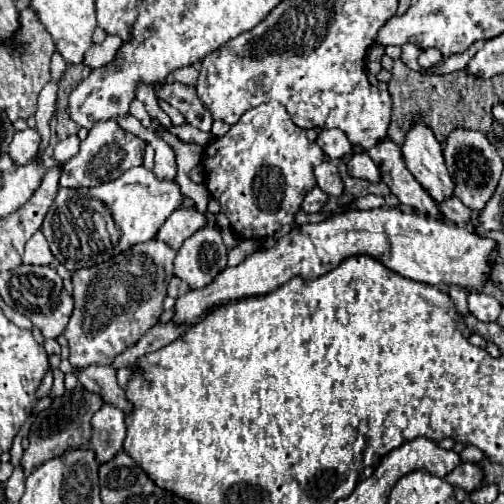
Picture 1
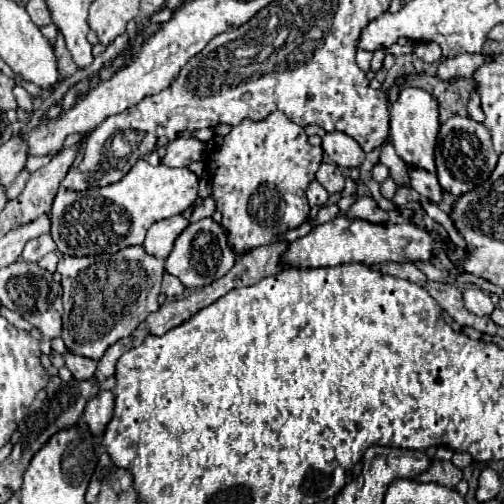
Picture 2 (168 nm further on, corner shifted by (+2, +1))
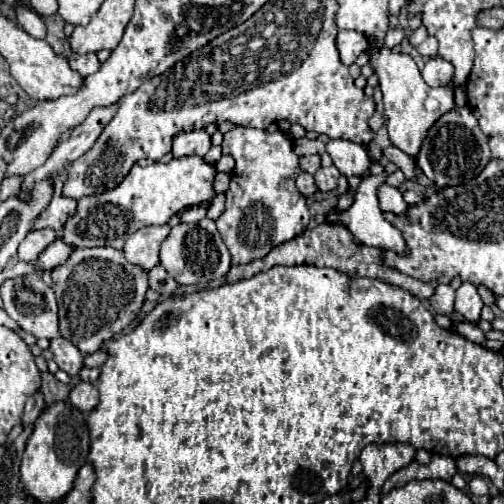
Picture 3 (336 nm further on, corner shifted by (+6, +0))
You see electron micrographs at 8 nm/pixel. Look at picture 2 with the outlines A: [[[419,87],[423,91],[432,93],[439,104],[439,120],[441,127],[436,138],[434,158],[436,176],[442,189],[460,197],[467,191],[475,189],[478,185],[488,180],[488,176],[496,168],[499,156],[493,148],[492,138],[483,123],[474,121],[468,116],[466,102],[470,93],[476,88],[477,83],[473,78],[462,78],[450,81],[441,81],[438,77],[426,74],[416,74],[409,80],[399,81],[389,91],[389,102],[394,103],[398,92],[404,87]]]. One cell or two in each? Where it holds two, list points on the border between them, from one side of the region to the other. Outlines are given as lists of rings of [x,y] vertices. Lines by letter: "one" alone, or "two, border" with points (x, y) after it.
A: two, border (467, 116), (452, 114), (440, 123)

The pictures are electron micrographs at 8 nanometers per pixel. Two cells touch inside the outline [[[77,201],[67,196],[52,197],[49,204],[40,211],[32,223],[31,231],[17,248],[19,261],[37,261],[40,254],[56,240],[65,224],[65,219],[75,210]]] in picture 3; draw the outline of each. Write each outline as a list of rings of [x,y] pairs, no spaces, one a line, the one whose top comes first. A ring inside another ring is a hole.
[[[67,196],[52,197],[49,204],[40,211],[32,223],[31,231],[51,229],[59,236],[65,224],[65,219],[75,210],[77,201]]]
[[[51,229],[29,231],[17,248],[16,258],[19,261],[37,261],[40,254],[57,238],[56,232]]]

